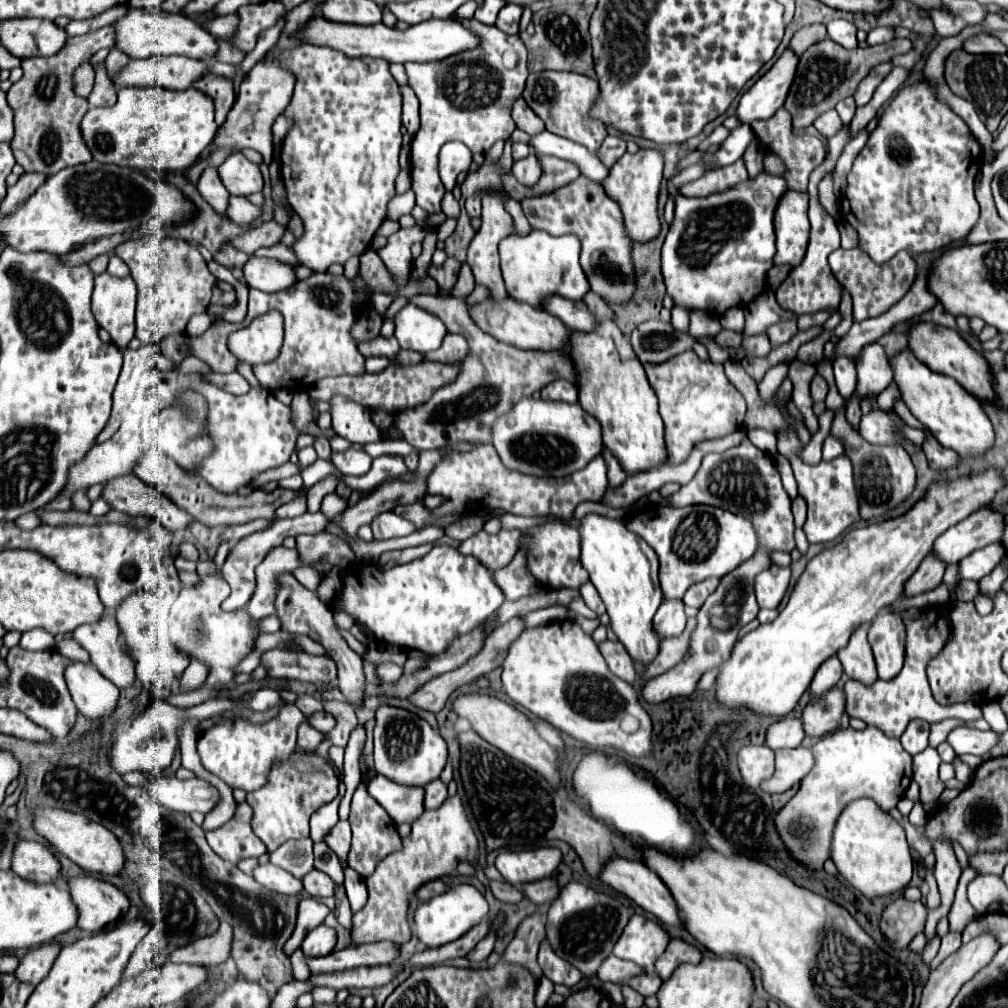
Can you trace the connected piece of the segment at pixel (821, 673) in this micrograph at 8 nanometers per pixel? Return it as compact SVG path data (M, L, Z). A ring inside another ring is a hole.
M829 657L815 673L813 681L811 681L811 691L815 695L821 695L825 691L829 691L831 687L837 685L837 681L841 679L843 675L843 669L841 669L841 663L837 657Z

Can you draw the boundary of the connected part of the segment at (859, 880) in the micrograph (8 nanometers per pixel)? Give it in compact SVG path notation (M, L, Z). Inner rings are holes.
M857 799L841 813L833 833L831 859L841 877L845 877L867 899L885 897L905 889L913 875L913 861L903 827L871 799Z

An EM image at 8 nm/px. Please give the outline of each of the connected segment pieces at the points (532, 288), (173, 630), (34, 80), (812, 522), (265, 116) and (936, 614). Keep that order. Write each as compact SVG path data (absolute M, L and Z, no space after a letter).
M531 229L529 235L511 233L499 243L499 255L507 293L523 303L541 307L547 293L579 301L589 291L589 281L579 265L579 239L575 235L553 237L537 229Z
M203 577L195 587L181 589L169 613L169 637L173 647L191 659L203 661L209 667L205 683L211 687L233 685L237 675L235 669L241 659L251 653L259 633L259 621L251 619L249 615L203 615Z
M111 25L99 29L99 31L91 31L87 35L81 37L69 37L67 45L63 47L63 51L57 51L51 57L31 57L31 59L23 59L23 77L11 85L11 89L7 91L7 101L15 113L15 137L11 141L11 149L13 155L17 159L17 163L27 171L37 171L37 173L45 173L45 175L53 175L55 171L61 171L65 167L75 167L81 163L89 163L91 151L87 149L83 135L81 135L81 119L87 113L87 99L77 97L73 93L73 71L81 65L87 63L89 57L93 53L97 53L103 47L111 47L113 43L113 31Z
M787 427L787 431L777 437L777 451L791 461L795 481L799 485L799 495L805 497L809 505L803 531L809 543L829 543L841 537L855 521L859 521L859 499L853 485L853 467L847 455L839 455L833 461L821 461L819 465L807 465L797 457L801 447L803 445L791 427Z
M257 63L247 79L239 87L239 97L229 111L225 123L219 127L213 147L215 149L231 149L241 151L251 147L263 155L263 161L271 163L271 125L277 115L281 115L291 101L291 89L295 85L295 77L289 71L283 71L277 63Z
M931 605L927 607L919 619L903 619L905 625L905 665L901 673L887 681L887 683L875 683L871 687L863 687L861 683L847 681L843 691L847 697L847 713L849 717L857 717L865 721L867 725L873 725L881 729L887 737L901 737L907 723L913 719L923 719L927 723L939 723L943 719L961 719L961 721L975 721L983 717L983 711L977 703L965 701L965 703L953 703L953 705L939 705L929 689L925 667L927 663L947 645L949 633L951 633L951 605Z

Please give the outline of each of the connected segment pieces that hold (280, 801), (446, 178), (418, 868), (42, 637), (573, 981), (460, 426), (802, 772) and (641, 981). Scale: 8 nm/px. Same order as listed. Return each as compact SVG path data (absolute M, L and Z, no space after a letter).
M295 749L283 763L275 761L271 765L267 785L247 793L247 803L253 809L253 833L267 845L267 851L275 851L275 847L289 839L309 837L311 813L337 797L337 785L339 777L325 757L317 751Z
M447 143L439 155L439 175L445 189L453 189L461 173L467 173L471 165L471 151L463 143Z
M455 795L455 797L449 797L443 807L435 809L435 811L425 811L415 823L413 823L413 829L411 829L411 835L407 839L403 839L403 849L401 851L395 851L391 855L387 855L375 869L373 875L369 875L365 879L365 885L369 889L369 901L367 905L353 915L353 927L351 927L351 941L353 943L375 943L375 941L393 941L393 943L407 943L411 939L411 927L409 927L409 921L407 921L407 909L409 909L409 897L427 881L435 881L439 877L445 877L445 875L451 875L457 865L461 861L471 861L475 863L477 861L477 839L475 839L475 833L467 821L467 815L465 815L465 809L461 805L461 799Z
M31 629L27 633L21 635L19 647L23 649L31 649L31 651L39 651L39 649L53 649L55 639L53 635L47 635L43 629Z
M541 941L541 947L539 947L539 965L543 969L543 975L547 979L551 979L553 983L561 983L565 987L573 987L581 981L581 971L571 967L571 963L559 959L553 951L551 951L551 945L547 941Z
M463 263L459 279L449 291L451 295L419 293L409 297L409 303L415 303L431 315L437 315L445 323L449 333L461 333L469 343L469 353L463 359L461 373L451 385L435 391L435 395L425 405L395 415L395 429L403 433L407 443L415 445L421 451L441 449L451 443L491 445L491 425L501 415L509 413L519 399L531 397L555 379L575 381L575 371L567 355L559 351L523 351L479 331L479 327L475 327L475 323L471 321L465 305L465 297L471 295L473 287L473 273L469 265Z
M807 747L775 751L775 775L761 785L767 793L783 793L799 783L815 765L815 757Z
M647 973L647 975L639 975L639 977L633 977L627 981L629 987L633 987L637 993L641 993L643 997L649 997L649 995L655 995L661 987L661 979L655 975L655 973Z

